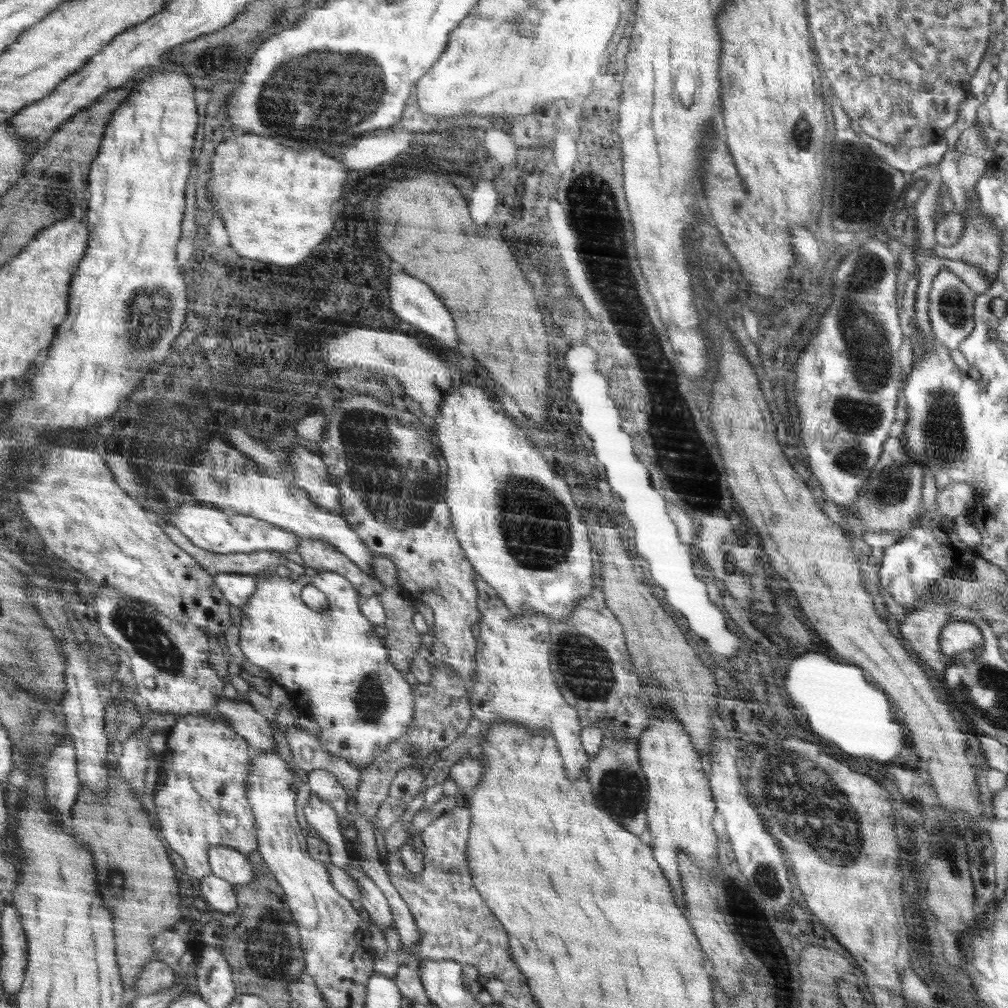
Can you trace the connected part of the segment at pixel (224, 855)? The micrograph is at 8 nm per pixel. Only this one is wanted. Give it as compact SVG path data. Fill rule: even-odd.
M212 846L211 866L213 874L227 879L234 886L248 886L256 880L256 873L247 856L230 846Z

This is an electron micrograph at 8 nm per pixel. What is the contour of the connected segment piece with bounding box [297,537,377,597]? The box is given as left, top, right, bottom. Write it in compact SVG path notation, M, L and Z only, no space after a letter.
M300 537L297 552L304 560L305 567L309 572L330 571L341 574L352 583L360 595L365 597L372 596L377 592L374 578L365 573L331 542L324 539Z

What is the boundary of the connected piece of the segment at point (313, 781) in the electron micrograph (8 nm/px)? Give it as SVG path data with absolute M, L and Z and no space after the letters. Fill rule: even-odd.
M313 770L308 774L310 792L327 802L338 815L339 820L348 817L347 794L339 780L327 770Z

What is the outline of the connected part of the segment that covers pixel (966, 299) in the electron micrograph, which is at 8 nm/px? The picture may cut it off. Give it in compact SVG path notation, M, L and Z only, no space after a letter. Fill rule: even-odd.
M943 268L934 277L929 290L929 317L932 325L932 332L936 340L940 341L949 351L954 366L962 373L967 373L970 364L960 351L962 342L974 332L975 328L975 301L972 289L952 269Z

